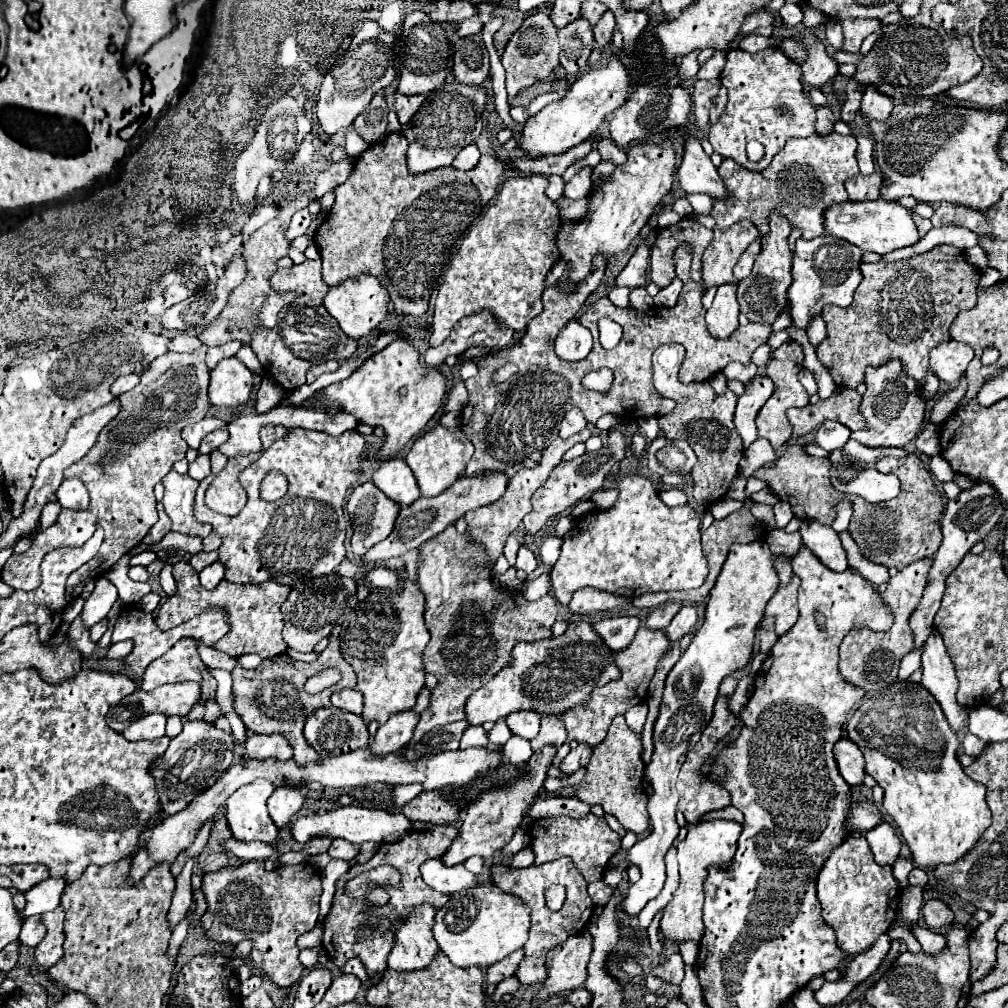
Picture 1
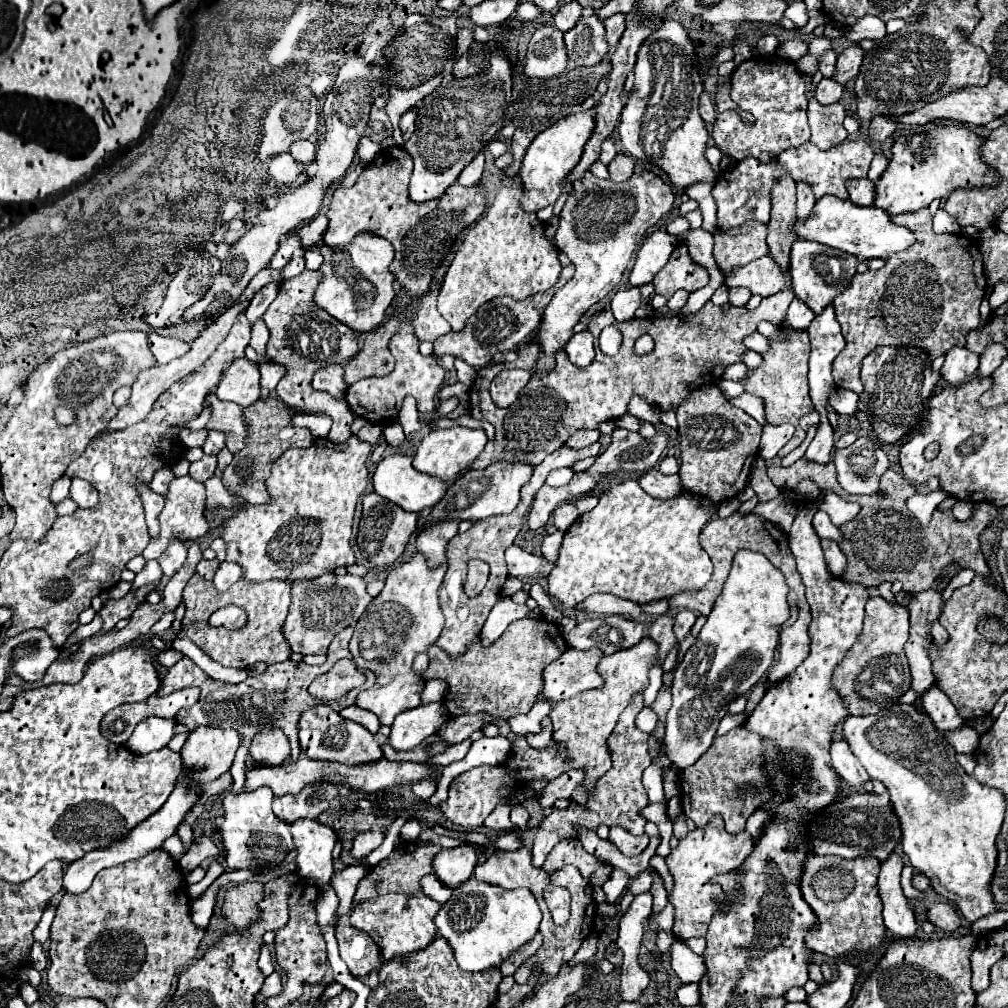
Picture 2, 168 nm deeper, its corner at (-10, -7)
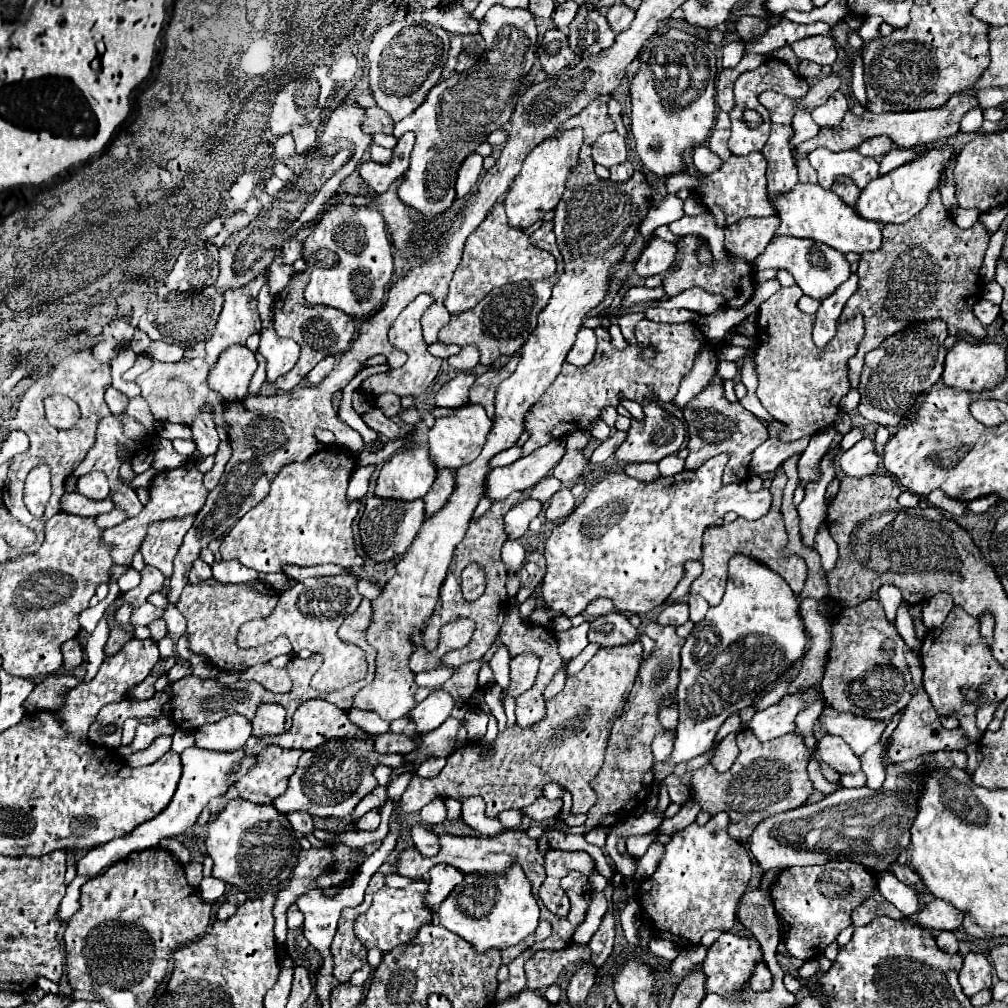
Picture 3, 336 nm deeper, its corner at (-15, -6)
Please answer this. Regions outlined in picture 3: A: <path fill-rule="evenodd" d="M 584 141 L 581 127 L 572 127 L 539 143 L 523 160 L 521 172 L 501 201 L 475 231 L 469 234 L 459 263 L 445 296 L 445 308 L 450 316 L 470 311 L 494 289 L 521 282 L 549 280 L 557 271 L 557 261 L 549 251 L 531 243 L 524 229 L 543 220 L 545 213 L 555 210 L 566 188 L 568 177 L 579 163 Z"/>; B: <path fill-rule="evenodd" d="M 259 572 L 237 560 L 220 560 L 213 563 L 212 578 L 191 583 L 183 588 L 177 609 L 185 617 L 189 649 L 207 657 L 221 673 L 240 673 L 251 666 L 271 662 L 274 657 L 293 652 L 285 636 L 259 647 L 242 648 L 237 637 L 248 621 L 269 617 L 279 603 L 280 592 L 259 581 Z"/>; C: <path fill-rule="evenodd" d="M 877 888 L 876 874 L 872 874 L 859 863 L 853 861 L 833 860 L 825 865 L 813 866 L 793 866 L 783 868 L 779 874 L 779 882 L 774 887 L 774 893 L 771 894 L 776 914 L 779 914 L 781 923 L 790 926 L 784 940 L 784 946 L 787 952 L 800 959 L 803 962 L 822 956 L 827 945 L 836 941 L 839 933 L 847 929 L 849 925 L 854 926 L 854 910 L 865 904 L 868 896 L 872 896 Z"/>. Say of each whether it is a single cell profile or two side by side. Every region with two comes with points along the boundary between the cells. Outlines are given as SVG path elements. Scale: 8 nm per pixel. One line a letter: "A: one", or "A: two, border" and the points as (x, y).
A: two, border (501, 200), (508, 221), (515, 226), (524, 228)
B: two, border (212, 578), (222, 583), (257, 580)
C: one

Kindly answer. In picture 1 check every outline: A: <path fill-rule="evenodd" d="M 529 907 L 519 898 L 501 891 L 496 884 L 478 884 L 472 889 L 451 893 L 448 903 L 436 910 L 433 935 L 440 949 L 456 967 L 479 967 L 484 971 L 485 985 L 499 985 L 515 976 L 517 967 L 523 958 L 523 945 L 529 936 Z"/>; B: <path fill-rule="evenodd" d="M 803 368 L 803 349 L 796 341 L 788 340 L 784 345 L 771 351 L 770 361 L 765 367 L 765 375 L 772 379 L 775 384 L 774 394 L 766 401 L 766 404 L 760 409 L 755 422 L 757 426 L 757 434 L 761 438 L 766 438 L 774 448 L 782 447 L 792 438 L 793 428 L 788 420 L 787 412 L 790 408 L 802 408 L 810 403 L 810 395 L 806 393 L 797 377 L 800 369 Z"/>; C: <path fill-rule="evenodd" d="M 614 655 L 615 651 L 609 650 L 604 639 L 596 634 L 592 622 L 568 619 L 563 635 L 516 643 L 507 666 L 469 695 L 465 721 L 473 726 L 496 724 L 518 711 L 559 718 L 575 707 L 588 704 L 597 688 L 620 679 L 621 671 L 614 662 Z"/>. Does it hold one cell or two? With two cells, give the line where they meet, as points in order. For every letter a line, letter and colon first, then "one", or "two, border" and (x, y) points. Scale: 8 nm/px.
A: two, border (522, 948), (517, 948), (510, 954), (493, 962), (484, 971)
B: one
C: one

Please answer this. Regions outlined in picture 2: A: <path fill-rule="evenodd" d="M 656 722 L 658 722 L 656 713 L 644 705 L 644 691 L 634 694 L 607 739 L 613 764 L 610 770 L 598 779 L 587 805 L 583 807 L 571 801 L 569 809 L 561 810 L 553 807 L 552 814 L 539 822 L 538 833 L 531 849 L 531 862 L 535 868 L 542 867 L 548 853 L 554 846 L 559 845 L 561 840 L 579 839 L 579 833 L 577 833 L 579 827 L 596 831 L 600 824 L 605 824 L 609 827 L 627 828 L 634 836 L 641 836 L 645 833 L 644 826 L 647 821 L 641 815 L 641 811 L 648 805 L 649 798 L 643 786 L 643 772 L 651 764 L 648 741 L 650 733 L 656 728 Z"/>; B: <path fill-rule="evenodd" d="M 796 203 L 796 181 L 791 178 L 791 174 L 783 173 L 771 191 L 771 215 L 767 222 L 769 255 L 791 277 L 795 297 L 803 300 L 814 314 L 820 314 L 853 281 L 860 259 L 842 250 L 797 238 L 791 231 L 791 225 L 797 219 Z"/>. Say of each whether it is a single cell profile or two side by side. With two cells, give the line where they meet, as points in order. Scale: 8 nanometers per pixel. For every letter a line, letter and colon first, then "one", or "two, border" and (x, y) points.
A: two, border (644, 706), (637, 713), (634, 722), (640, 729), (649, 734)
B: two, border (798, 238), (789, 247), (787, 268), (789, 274)

